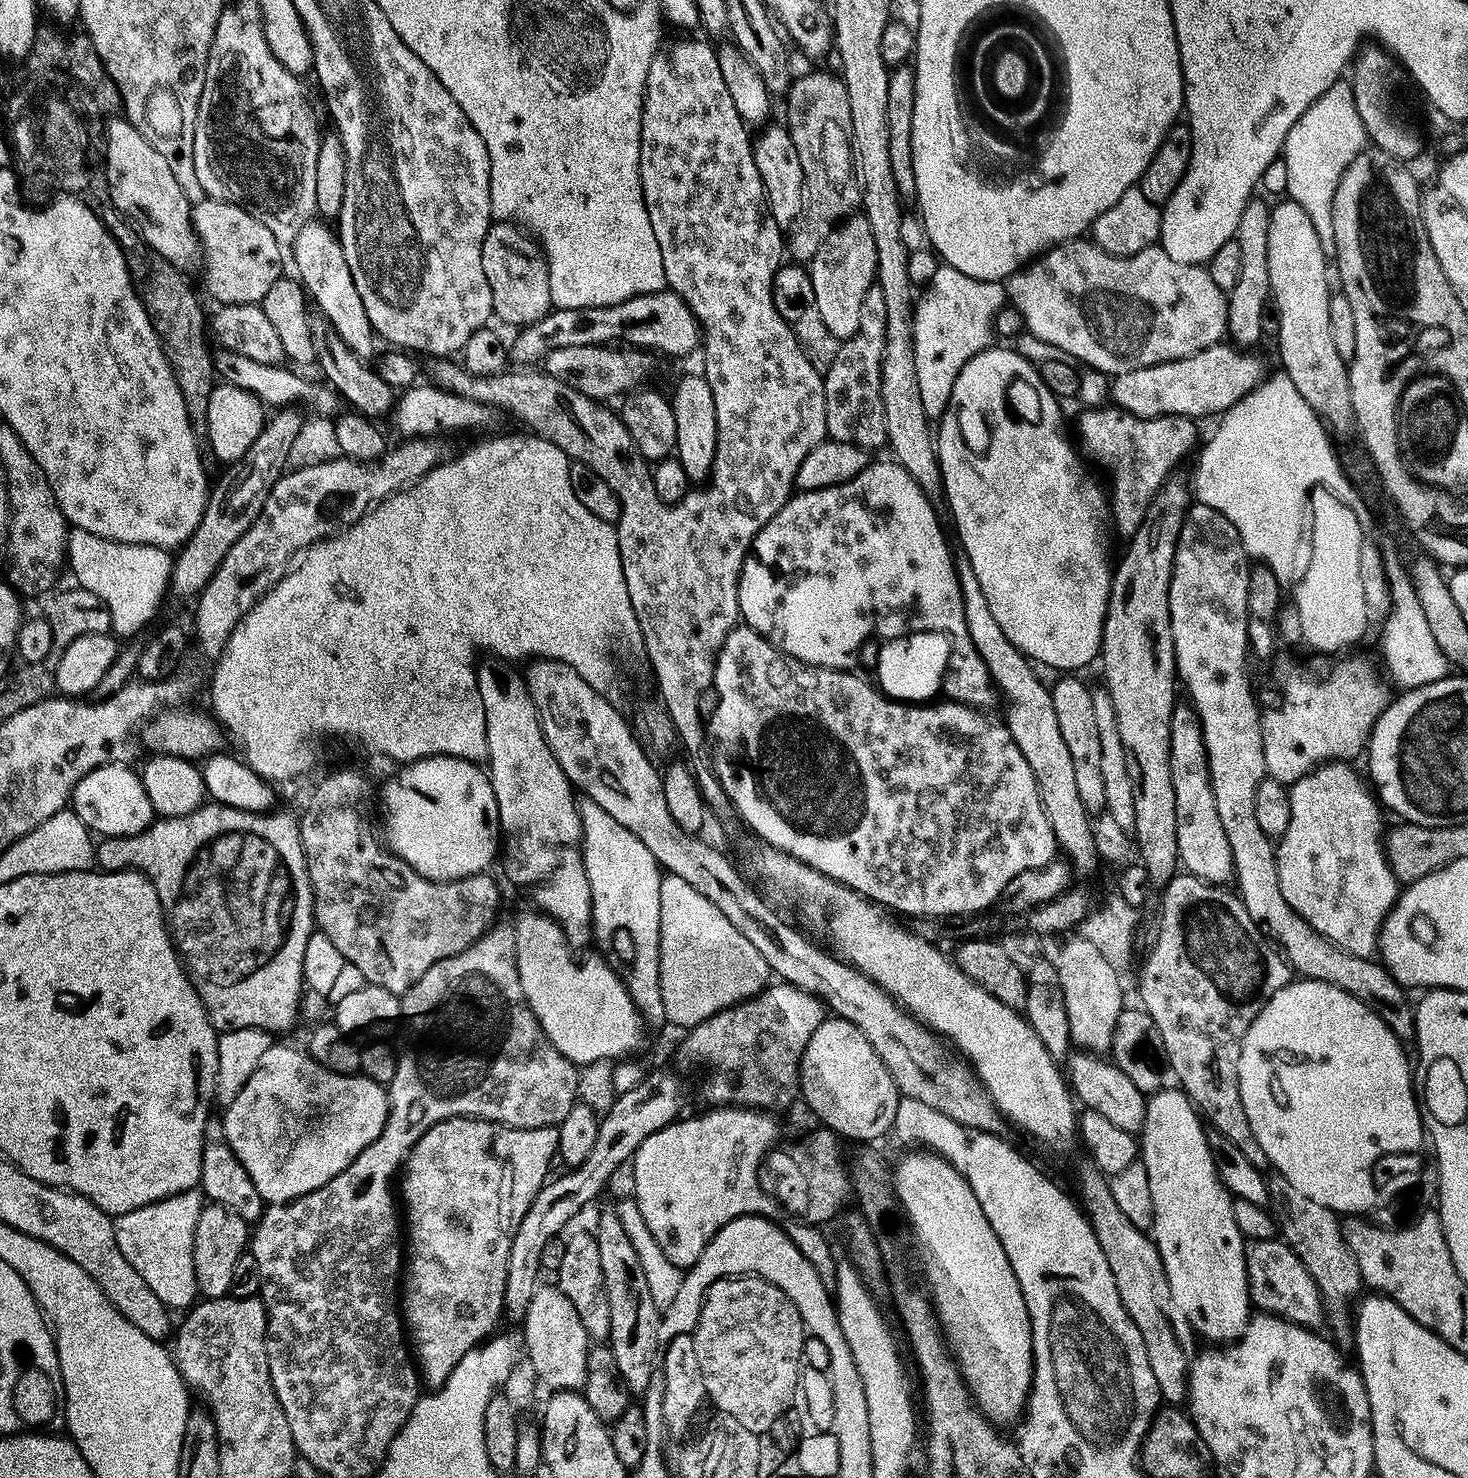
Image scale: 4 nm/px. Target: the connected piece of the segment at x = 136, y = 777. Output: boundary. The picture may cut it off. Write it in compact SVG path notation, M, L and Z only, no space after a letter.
M127 763L103 764L101 768L90 770L90 774L74 786L70 808L88 831L100 838L137 836L147 830L154 819L146 786L142 786L140 781L140 772Z

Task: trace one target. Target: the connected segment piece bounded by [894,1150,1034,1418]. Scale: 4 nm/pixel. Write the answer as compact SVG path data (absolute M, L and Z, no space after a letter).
M920 1150L909 1152L909 1156L902 1157L900 1165L897 1168L895 1165L894 1168L896 1196L900 1199L907 1227L914 1237L918 1260L926 1277L926 1288L931 1295L932 1307L936 1310L949 1349L960 1365L964 1383L967 1384L976 1407L985 1416L1019 1417L1032 1390L1034 1365L1032 1323L1026 1310L1022 1286L1018 1286L1018 1278L1014 1274L1014 1266L1010 1266L1010 1258L1006 1258L1006 1250L1002 1242L998 1242L998 1234L994 1234L990 1218L982 1214L982 1206L967 1177L943 1156L925 1154Z

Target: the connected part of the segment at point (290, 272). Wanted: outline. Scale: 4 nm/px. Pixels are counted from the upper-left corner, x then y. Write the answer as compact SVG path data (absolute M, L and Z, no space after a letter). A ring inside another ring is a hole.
M320 232L317 234L316 238L312 238L309 240L308 242L309 244L309 248L308 248L308 252L306 254L300 252L297 254L297 256L295 256L295 254L292 252L294 251L293 249L290 248L282 248L279 252L279 262L280 262L280 269L281 269L281 273L288 278L292 278L292 279L299 279L299 281L301 282L304 290L309 294L309 297L312 299L313 305L314 302L315 304L319 307L317 308L320 312L321 315L325 316L327 318L327 320L329 322L331 322L331 326L332 328L335 330L336 333L338 333L339 337L342 338L342 340L344 341L344 343L346 343L346 346L350 347L350 350L355 353L355 355L357 357L359 357L360 359L363 360L368 360L370 359L369 357L373 354L374 352L374 342L376 343L376 336L375 333L372 330L372 323L370 322L369 318L366 315L366 308L362 303L362 298L359 297L358 295L358 288L357 286L354 284L354 278L353 275L350 273L350 266L347 265L346 263L346 256L345 256L345 252L342 250L342 246L341 246L341 242L338 238L332 238L332 240L330 240L330 236L328 233L326 232ZM300 264L304 264L312 269L310 270L304 270L301 272L300 274L300 270L299 270L299 266Z

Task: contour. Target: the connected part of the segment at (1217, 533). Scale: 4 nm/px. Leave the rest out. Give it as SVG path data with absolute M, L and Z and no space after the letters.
M1199 502L1191 503L1185 513L1183 528L1179 532L1172 567L1168 595L1171 634L1175 646L1177 679L1183 691L1185 688L1189 696L1187 699L1195 709L1203 730L1203 742L1207 750L1208 769L1211 772L1218 818L1222 818L1222 830L1226 830L1226 842L1230 842L1235 891L1246 906L1246 914L1250 914L1260 933L1268 937L1279 949L1297 977L1326 982L1330 986L1338 986L1338 990L1346 990L1346 994L1358 998L1358 1002L1374 1010L1374 1014L1378 1014L1378 1018L1382 1018L1382 1022L1390 1026L1390 1030L1400 1041L1415 1041L1416 1014L1413 1001L1408 1001L1409 993L1389 975L1383 963L1366 956L1350 954L1329 942L1326 937L1318 935L1298 913L1289 908L1286 898L1282 898L1282 890L1278 886L1280 870L1276 848L1270 837L1262 830L1262 826L1258 826L1258 818L1254 815L1257 786L1265 779L1267 772L1265 755L1262 752L1260 709L1258 710L1252 688L1243 675L1249 649L1247 604L1251 567L1250 557L1241 546L1237 528L1213 507Z

